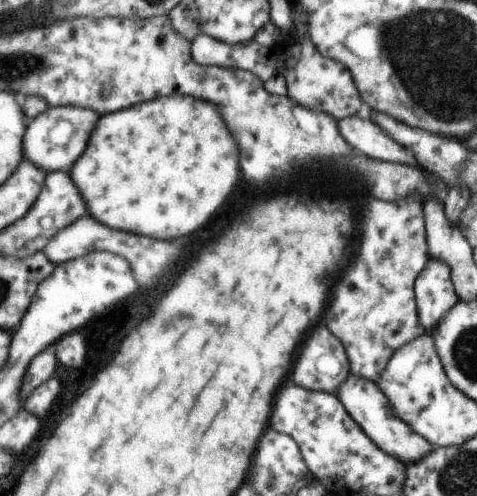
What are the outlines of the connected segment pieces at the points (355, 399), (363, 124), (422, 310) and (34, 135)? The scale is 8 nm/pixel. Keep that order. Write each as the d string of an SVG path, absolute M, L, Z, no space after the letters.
M349 374L346 381L334 394L349 416L362 428L362 431L376 444L385 454L394 456L394 459L406 464L418 462L426 454L429 454L434 446L430 445L420 434L412 431L396 414L394 414L388 398L376 383L362 377Z
M356 115L338 121L338 127L346 142L354 146L358 152L370 158L380 158L390 162L398 160L398 162L416 166L414 156L410 156L402 146L398 146L392 138L388 138L374 122Z
M430 259L414 286L417 316L426 334L432 333L440 320L459 302L450 268L441 261Z
M73 105L49 107L30 122L29 131L25 136L25 158L48 174L63 170L70 171L84 155L100 119L101 115L93 109Z

